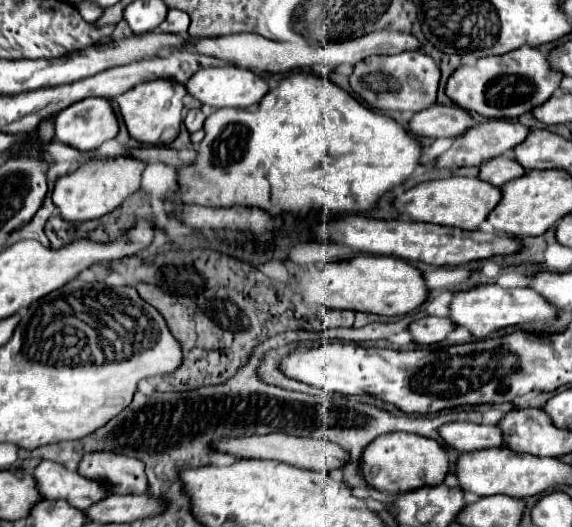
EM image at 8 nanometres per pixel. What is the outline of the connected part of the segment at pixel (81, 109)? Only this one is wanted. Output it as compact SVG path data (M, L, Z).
M87 98L55 116L55 140L79 150L97 150L119 132L117 116L105 98Z

